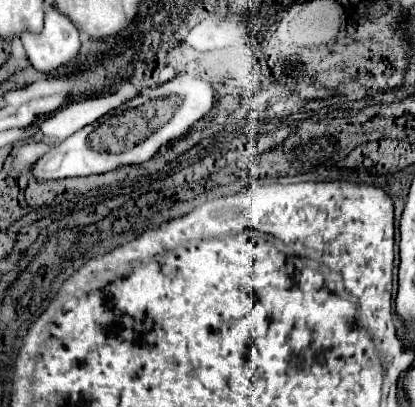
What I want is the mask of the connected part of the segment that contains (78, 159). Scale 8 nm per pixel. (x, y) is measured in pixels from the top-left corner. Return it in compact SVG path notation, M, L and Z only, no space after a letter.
M182 75L158 87L144 89L132 105L124 107L122 111L104 115L96 123L76 131L52 151L48 151L44 157L40 157L32 167L32 175L36 181L42 183L70 177L100 175L116 171L118 167L146 163L158 153L160 147L164 147L172 139L186 135L190 127L212 109L214 99L214 85L208 79L194 75Z

